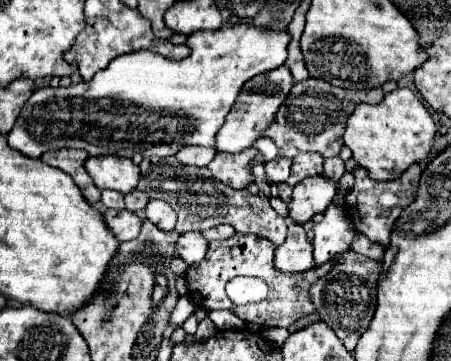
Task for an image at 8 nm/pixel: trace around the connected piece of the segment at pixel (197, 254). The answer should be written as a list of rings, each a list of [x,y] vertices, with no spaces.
[[[190,231],[190,233],[182,233],[178,243],[176,243],[176,253],[188,263],[194,265],[198,261],[204,259],[206,255],[206,245],[208,241],[202,237],[202,233],[198,231]]]

